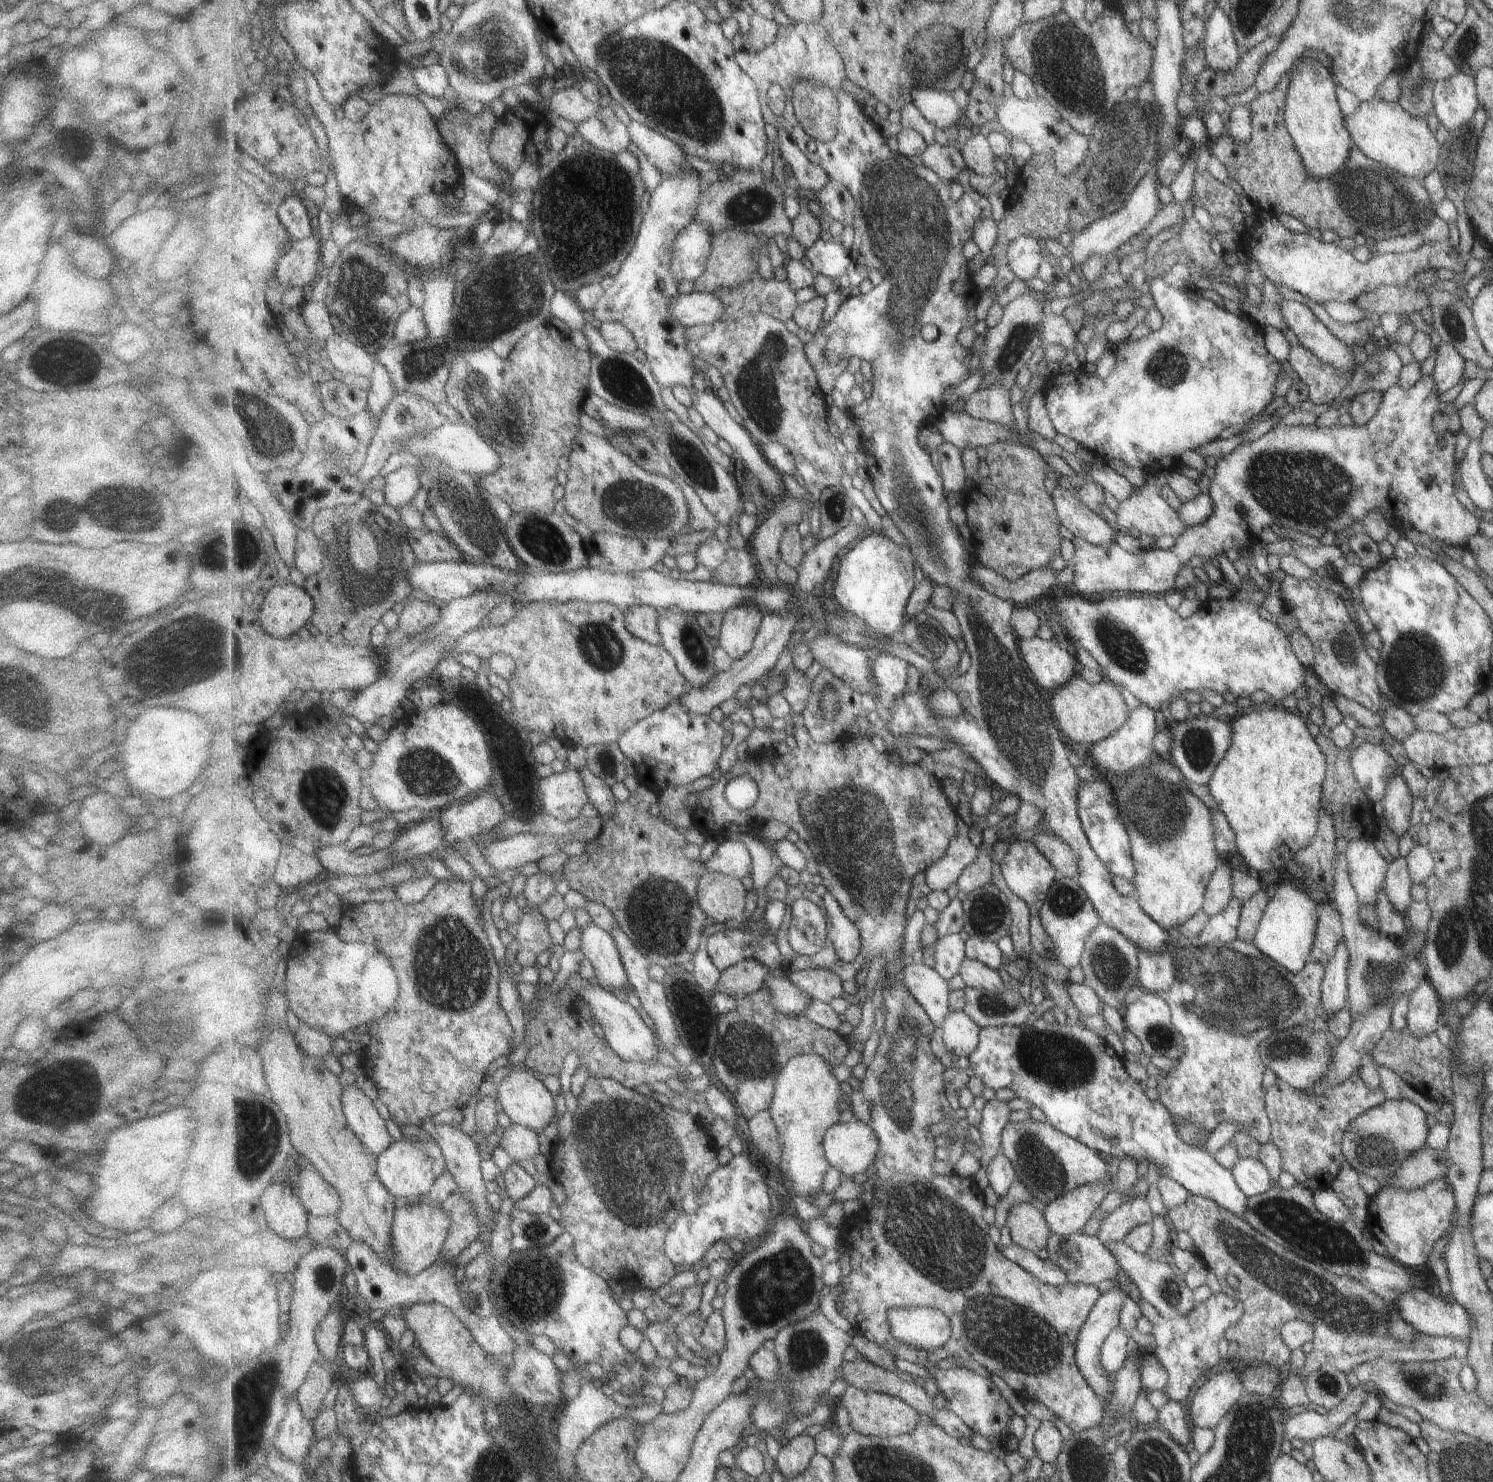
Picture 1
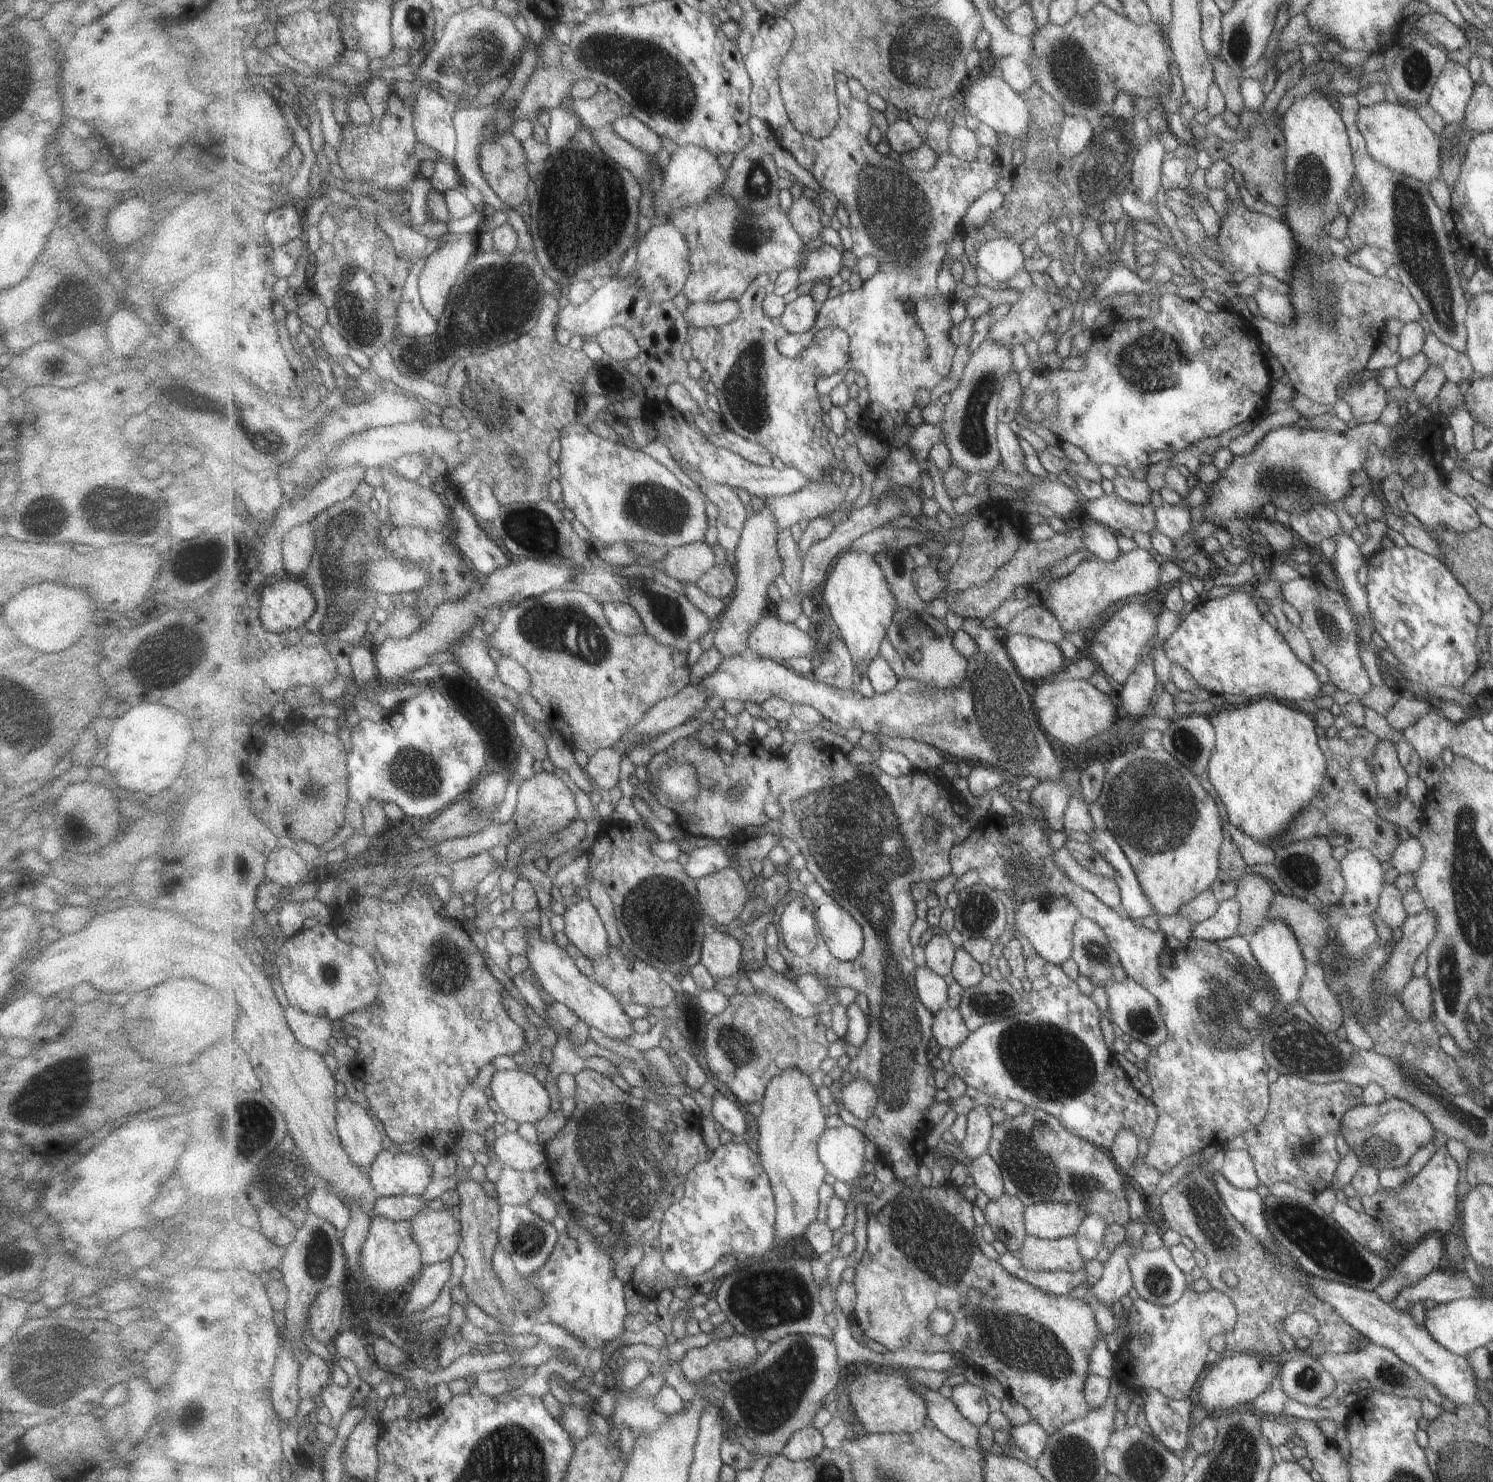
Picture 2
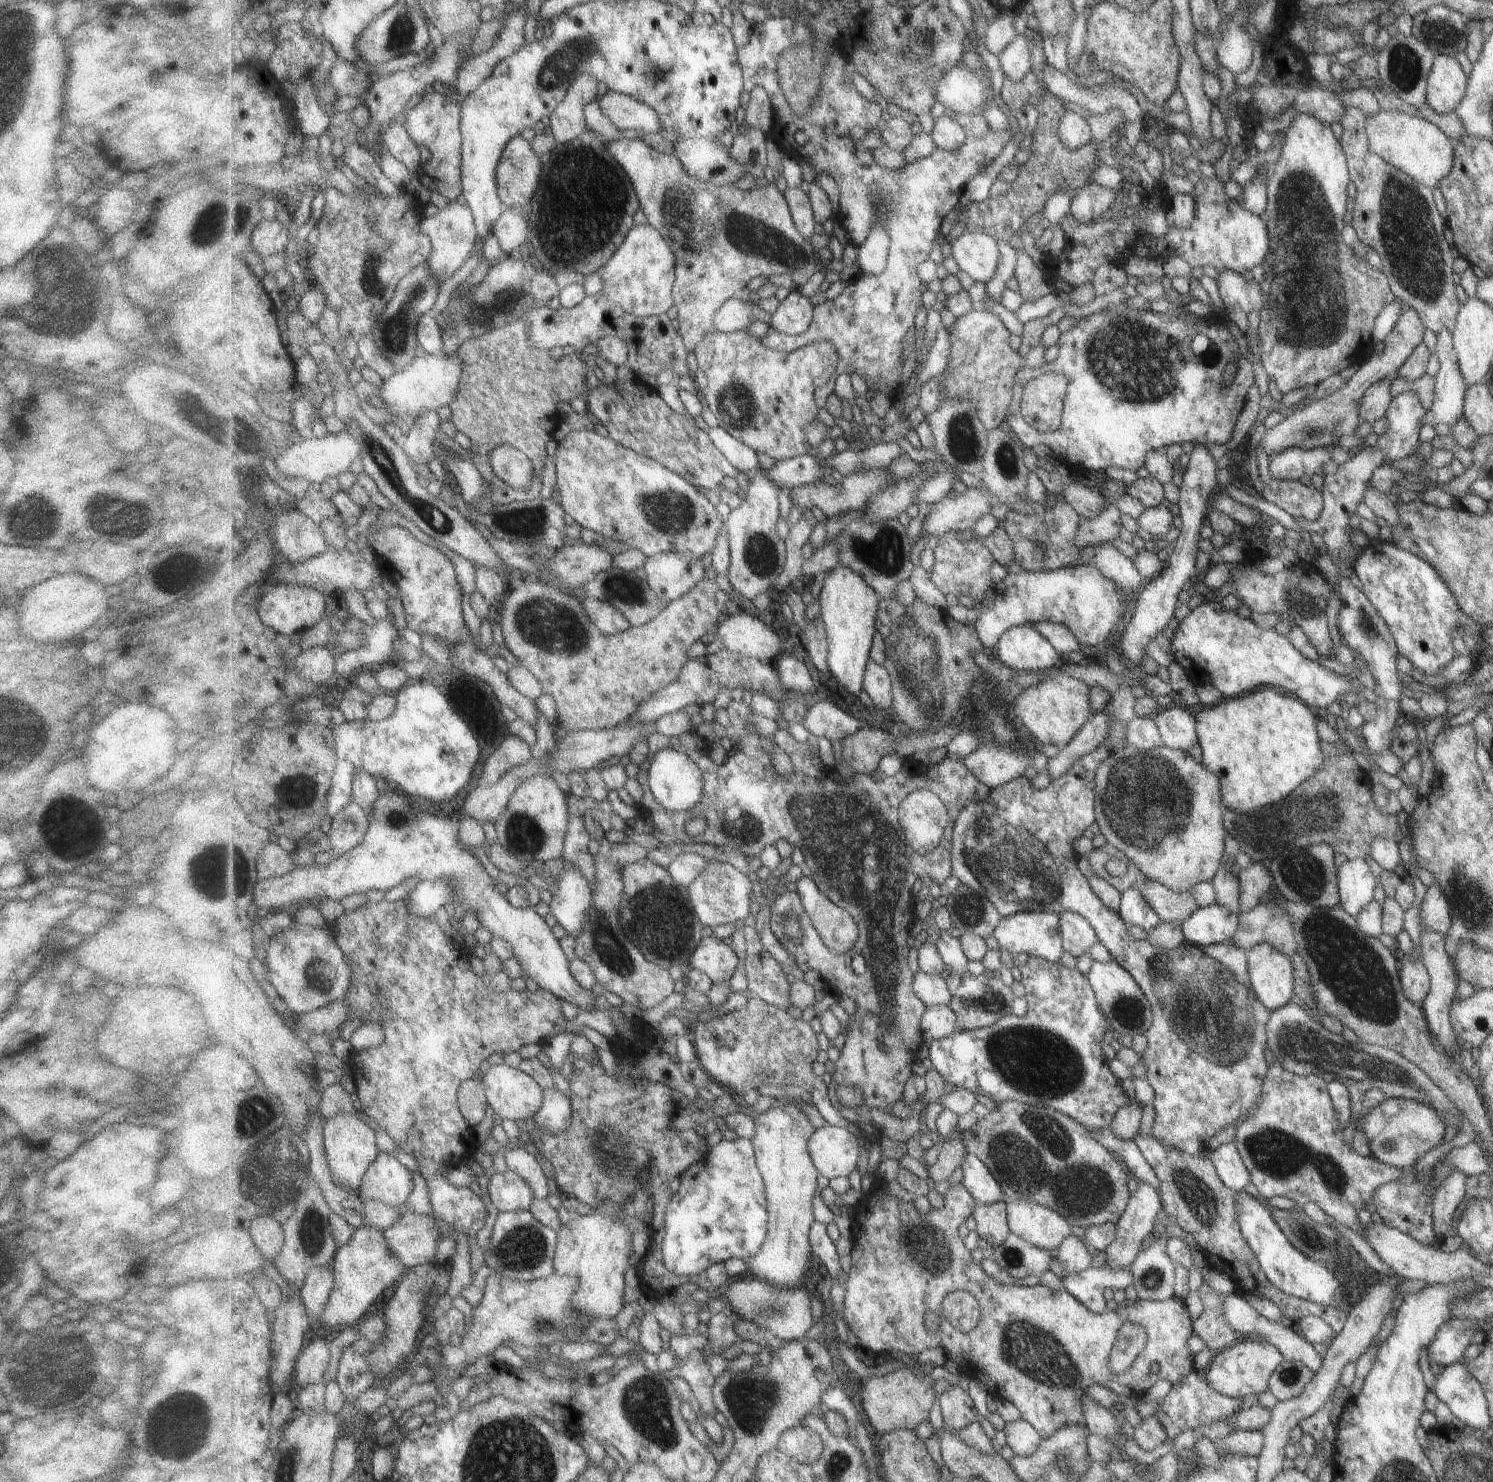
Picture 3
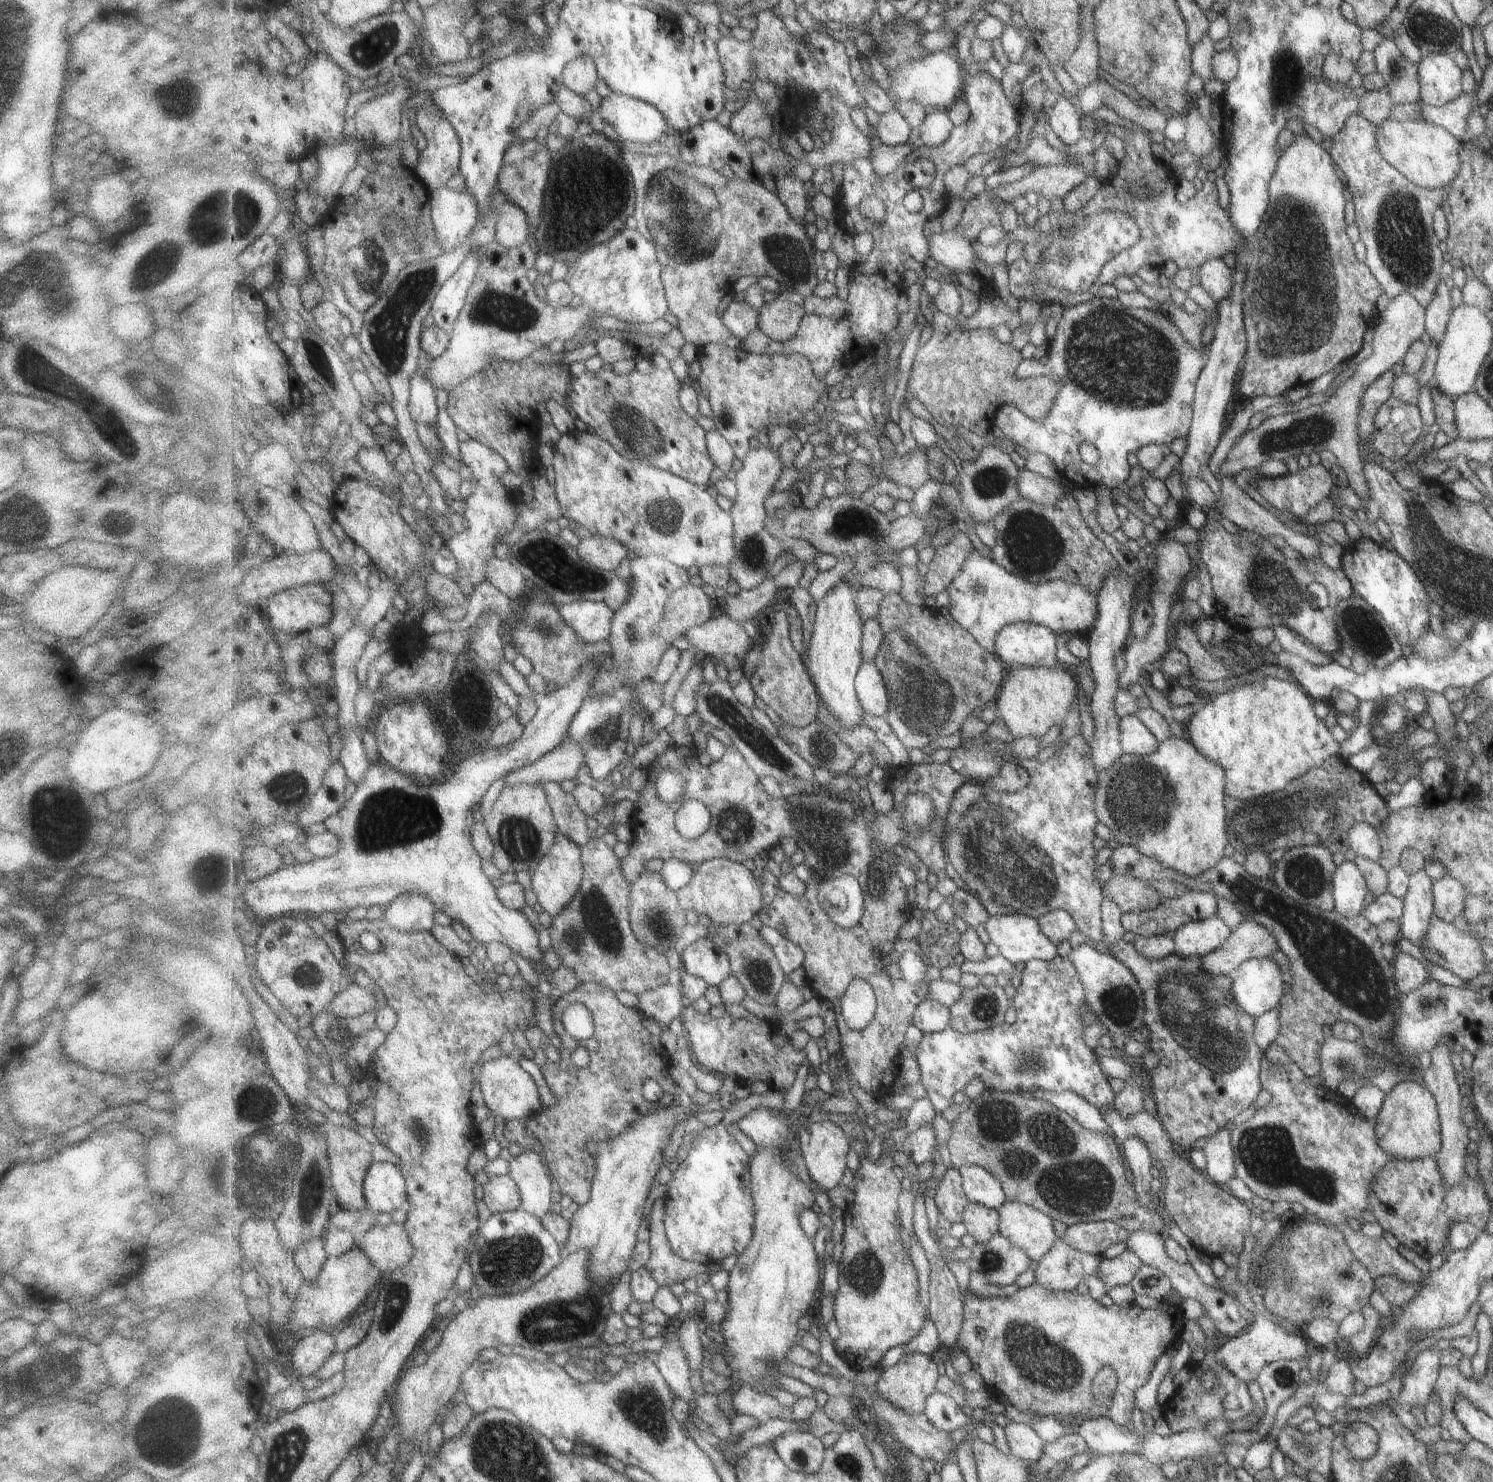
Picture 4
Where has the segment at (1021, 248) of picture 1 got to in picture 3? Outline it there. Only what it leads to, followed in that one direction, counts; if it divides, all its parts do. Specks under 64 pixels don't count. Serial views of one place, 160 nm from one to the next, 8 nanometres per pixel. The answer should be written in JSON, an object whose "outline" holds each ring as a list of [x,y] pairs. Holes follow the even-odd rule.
{"outline":[[[965,230],[949,246],[950,256],[960,270],[974,281],[987,284],[997,272],[1000,261],[1000,246],[997,239],[985,232]]]}

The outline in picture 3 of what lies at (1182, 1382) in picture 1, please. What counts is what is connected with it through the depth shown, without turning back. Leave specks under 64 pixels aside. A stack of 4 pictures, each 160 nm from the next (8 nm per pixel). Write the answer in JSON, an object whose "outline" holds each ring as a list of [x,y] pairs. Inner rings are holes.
{"outline":[[[963,1183],[955,1184],[952,1188],[949,1187],[942,1195],[942,1206],[939,1208],[930,1207],[928,1213],[924,1214],[917,1212],[911,1201],[889,1196],[888,1194],[883,1193],[882,1189],[878,1193],[879,1194],[877,1194],[877,1192],[875,1193],[875,1202],[867,1202],[867,1204],[863,1204],[861,1210],[859,1210],[859,1214],[853,1214],[853,1234],[851,1239],[853,1247],[851,1248],[850,1253],[851,1268],[848,1272],[848,1283],[845,1286],[846,1292],[844,1296],[844,1314],[847,1326],[849,1330],[855,1334],[855,1337],[860,1340],[860,1345],[858,1347],[862,1348],[867,1353],[883,1354],[883,1352],[894,1352],[895,1350],[899,1350],[907,1355],[917,1355],[921,1354],[923,1350],[927,1350],[927,1348],[937,1348],[937,1346],[941,1346],[947,1359],[956,1364],[958,1371],[963,1371],[968,1375],[980,1378],[980,1380],[987,1386],[988,1392],[999,1401],[1008,1400],[1012,1402],[1020,1411],[1021,1418],[1030,1422],[1032,1425],[1035,1425],[1035,1428],[1042,1433],[1044,1438],[1054,1435],[1061,1427],[1086,1424],[1084,1410],[1082,1409],[1082,1398],[1086,1394],[1087,1388],[1089,1388],[1091,1384],[1095,1384],[1095,1382],[1115,1392],[1120,1399],[1128,1400],[1133,1397],[1144,1398],[1145,1390],[1152,1384],[1155,1384],[1157,1380],[1167,1380],[1171,1385],[1175,1383],[1181,1384],[1183,1379],[1195,1370],[1192,1361],[1193,1355],[1189,1352],[1185,1343],[1187,1342],[1187,1338],[1192,1334],[1192,1321],[1189,1317],[1189,1313],[1187,1313],[1183,1299],[1175,1296],[1162,1301],[1150,1301],[1139,1298],[1136,1298],[1135,1300],[1127,1299],[1125,1302],[1120,1303],[1115,1311],[1110,1312],[1107,1310],[1102,1313],[1094,1313],[1090,1308],[1087,1308],[1086,1304],[1077,1300],[1075,1296],[1067,1290],[1055,1291],[1051,1290],[1051,1288],[1046,1285],[1035,1285],[1030,1287],[1027,1285],[1001,1284],[983,1270],[981,1262],[977,1263],[973,1260],[971,1251],[967,1248],[966,1244],[963,1244],[963,1238],[959,1236],[959,1228],[961,1228],[965,1220],[974,1213],[976,1204],[978,1203],[973,1198],[973,1195],[965,1188]],[[958,1290],[972,1292],[979,1299],[979,1302],[981,1302],[983,1310],[985,1310],[985,1312],[983,1312],[983,1322],[981,1322],[983,1328],[974,1328],[968,1333],[964,1333],[953,1326],[944,1325],[939,1328],[935,1335],[929,1334],[929,1330],[925,1328],[925,1326],[927,1326],[927,1324],[925,1324],[925,1314],[927,1314],[929,1310],[940,1310],[942,1302],[947,1298],[947,1295]],[[1126,1322],[1141,1325],[1146,1332],[1146,1341],[1141,1352],[1137,1354],[1135,1360],[1133,1360],[1127,1367],[1124,1377],[1122,1379],[1116,1379],[1114,1372],[1109,1366],[1110,1352],[1115,1346],[1119,1329]]]}

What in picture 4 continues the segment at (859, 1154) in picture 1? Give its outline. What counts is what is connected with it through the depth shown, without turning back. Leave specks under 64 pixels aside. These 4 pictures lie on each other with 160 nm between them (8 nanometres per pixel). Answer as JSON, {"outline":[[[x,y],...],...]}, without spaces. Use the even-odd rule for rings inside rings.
{"outline":[[[807,1122],[798,1128],[800,1148],[810,1178],[825,1192],[840,1186],[841,1178],[847,1172],[847,1154],[851,1150],[849,1136],[833,1122]]]}

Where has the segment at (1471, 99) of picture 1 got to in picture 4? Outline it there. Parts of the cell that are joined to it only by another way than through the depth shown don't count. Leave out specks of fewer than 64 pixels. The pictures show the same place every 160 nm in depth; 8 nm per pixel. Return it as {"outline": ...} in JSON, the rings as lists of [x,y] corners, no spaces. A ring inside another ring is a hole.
{"outline":[[[1422,54],[1415,72],[1418,100],[1424,104],[1442,106],[1460,96],[1462,71],[1454,64],[1452,56]]]}

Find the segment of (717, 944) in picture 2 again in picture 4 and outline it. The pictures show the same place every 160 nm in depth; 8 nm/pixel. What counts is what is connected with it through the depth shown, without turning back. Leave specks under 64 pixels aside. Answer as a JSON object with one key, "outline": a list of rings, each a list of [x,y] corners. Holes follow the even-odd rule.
{"outline":[[[709,938],[697,939],[680,955],[687,973],[719,987],[732,976],[730,957]]]}

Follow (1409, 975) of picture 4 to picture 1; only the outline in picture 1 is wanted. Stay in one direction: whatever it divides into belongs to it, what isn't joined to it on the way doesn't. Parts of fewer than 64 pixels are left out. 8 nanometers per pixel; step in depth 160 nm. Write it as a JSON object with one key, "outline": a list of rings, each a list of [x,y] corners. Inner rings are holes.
{"outline":[[[1427,980],[1421,981],[1407,996],[1406,1029],[1416,1037],[1430,1035],[1438,1027],[1439,998]]]}

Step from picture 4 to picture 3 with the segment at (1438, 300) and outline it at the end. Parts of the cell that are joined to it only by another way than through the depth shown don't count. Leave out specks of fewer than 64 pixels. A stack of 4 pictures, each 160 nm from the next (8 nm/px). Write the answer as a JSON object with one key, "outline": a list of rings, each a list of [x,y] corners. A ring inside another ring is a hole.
{"outline":[[[1443,329],[1436,335],[1434,353],[1439,361],[1438,371],[1433,377],[1433,402],[1421,417],[1420,424],[1434,425],[1441,422],[1448,427],[1462,418],[1462,404],[1468,387],[1460,375],[1450,330]]]}

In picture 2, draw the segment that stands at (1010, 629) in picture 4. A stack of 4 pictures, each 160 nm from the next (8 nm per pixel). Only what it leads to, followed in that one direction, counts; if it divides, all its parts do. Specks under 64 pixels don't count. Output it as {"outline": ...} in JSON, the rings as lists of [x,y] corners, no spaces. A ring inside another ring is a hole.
{"outline":[[[1019,633],[1008,634],[1005,644],[1019,672],[1033,683],[1044,682],[1065,668],[1065,656],[1055,643]]]}

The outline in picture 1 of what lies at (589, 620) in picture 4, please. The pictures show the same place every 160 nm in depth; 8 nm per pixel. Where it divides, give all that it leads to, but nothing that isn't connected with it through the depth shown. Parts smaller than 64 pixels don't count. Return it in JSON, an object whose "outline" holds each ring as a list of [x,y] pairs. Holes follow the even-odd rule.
{"outline":[[[633,605],[623,614],[627,628],[635,636],[656,645],[662,644],[662,636],[658,629],[660,609],[651,605]]]}

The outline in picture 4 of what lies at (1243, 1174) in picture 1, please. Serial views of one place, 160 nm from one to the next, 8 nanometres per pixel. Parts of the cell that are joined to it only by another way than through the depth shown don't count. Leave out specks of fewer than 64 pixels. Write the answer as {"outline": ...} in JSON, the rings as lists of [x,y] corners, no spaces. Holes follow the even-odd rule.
{"outline":[[[1223,1127],[1209,1136],[1201,1148],[1201,1152],[1205,1158],[1201,1172],[1211,1182],[1223,1187],[1223,1184],[1234,1176],[1230,1130]]]}

